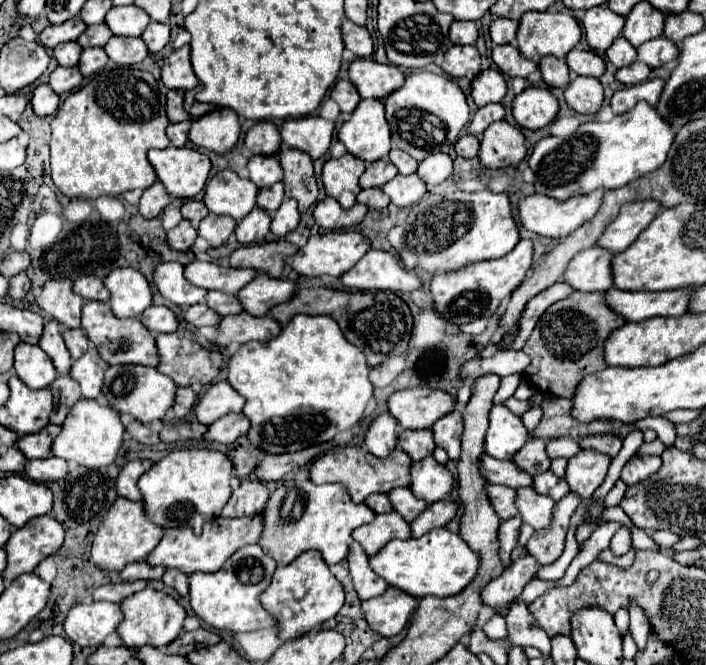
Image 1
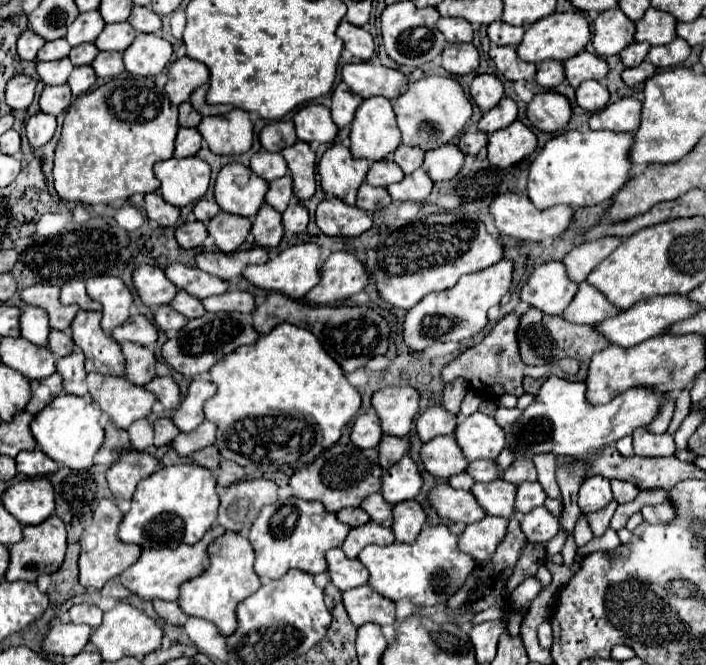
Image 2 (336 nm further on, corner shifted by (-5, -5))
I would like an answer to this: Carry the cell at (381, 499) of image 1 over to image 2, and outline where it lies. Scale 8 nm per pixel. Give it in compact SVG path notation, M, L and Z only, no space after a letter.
M345 508L345 510L339 510L335 516L337 516L337 520L341 520L343 524L349 524L351 528L369 522L369 516L367 516L361 508Z

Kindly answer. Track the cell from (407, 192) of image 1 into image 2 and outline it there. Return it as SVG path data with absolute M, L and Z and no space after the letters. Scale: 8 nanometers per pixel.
M415 170L413 174L405 176L401 182L391 184L387 190L391 194L393 200L411 200L411 202L425 202L425 198L431 194L433 182L431 178L425 174L425 170Z

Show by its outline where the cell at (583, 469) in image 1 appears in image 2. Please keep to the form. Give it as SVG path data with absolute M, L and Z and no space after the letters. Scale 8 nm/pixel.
M591 476L579 488L579 508L583 514L597 512L605 508L611 500L613 500L613 494L611 494L609 478Z

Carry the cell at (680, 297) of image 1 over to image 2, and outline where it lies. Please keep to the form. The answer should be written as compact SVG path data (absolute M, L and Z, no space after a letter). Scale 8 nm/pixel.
M581 282L579 290L577 290L577 296L573 298L573 302L565 308L565 312L561 316L567 322L573 322L573 324L593 326L595 322L611 318L619 312L621 310L617 310L611 302L607 302L605 296L599 290L595 290L587 282Z

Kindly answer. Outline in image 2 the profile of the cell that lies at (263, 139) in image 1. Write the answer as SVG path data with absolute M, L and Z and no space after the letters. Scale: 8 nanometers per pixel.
M269 122L267 126L263 126L261 134L259 134L261 146L269 152L281 152L287 146L293 146L297 142L295 136L295 126L293 122Z

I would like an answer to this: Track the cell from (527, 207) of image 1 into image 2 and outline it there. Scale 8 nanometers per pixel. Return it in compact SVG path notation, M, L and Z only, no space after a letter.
M507 192L493 198L493 202L489 204L489 214L493 216L499 234L511 236L521 242L539 242L543 238L561 236L573 222L573 212L569 206L553 206L547 210L539 210L533 206L533 202L527 196L517 196L515 192Z

